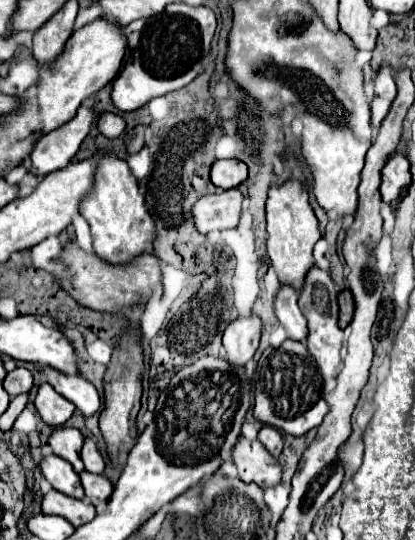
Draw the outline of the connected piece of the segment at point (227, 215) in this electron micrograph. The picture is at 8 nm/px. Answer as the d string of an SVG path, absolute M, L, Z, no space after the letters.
M226 189L220 193L204 195L192 205L194 225L200 233L232 229L240 221L242 211L242 193L238 189Z

